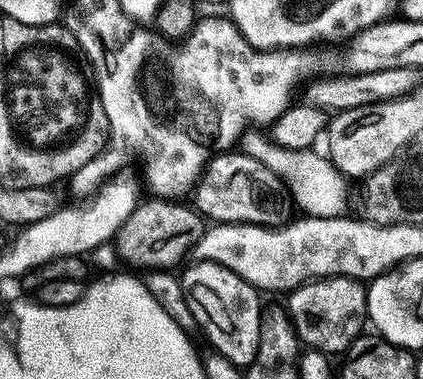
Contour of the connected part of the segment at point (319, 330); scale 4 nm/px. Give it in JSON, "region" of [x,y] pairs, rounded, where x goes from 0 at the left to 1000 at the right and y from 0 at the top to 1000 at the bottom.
{"region":[[[759,731],[690,765],[681,784],[683,839],[693,844],[702,892],[714,913],[759,931],[813,934],[825,908],[856,887],[853,865],[868,858],[868,763],[842,731]]]}

